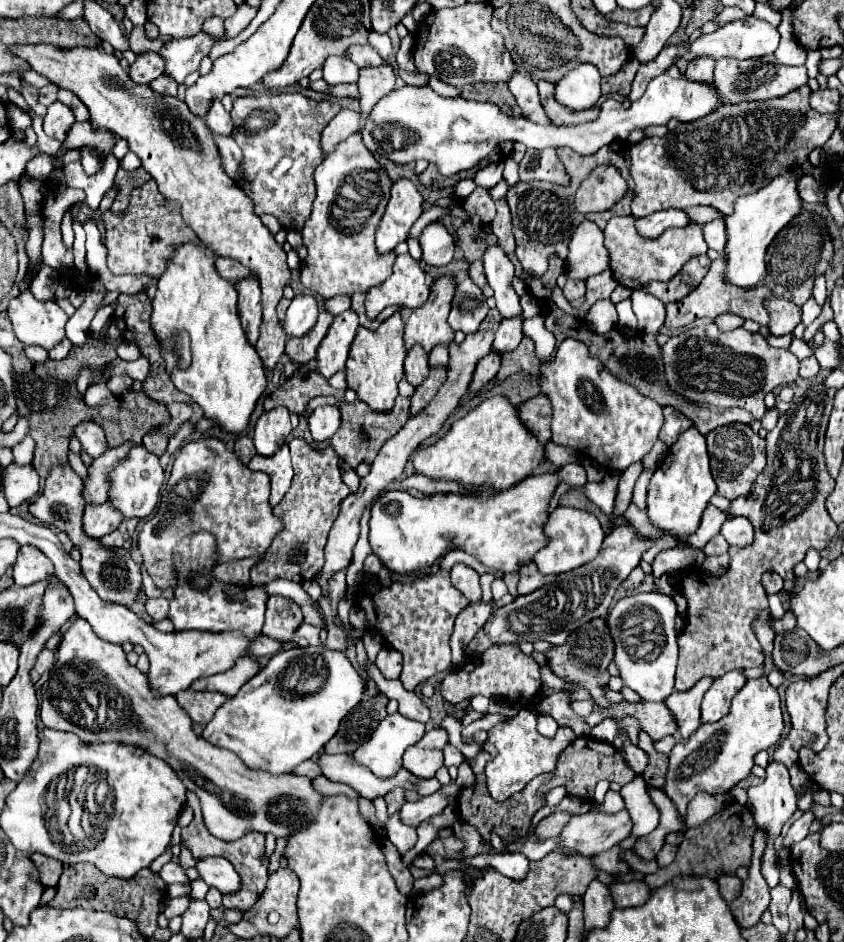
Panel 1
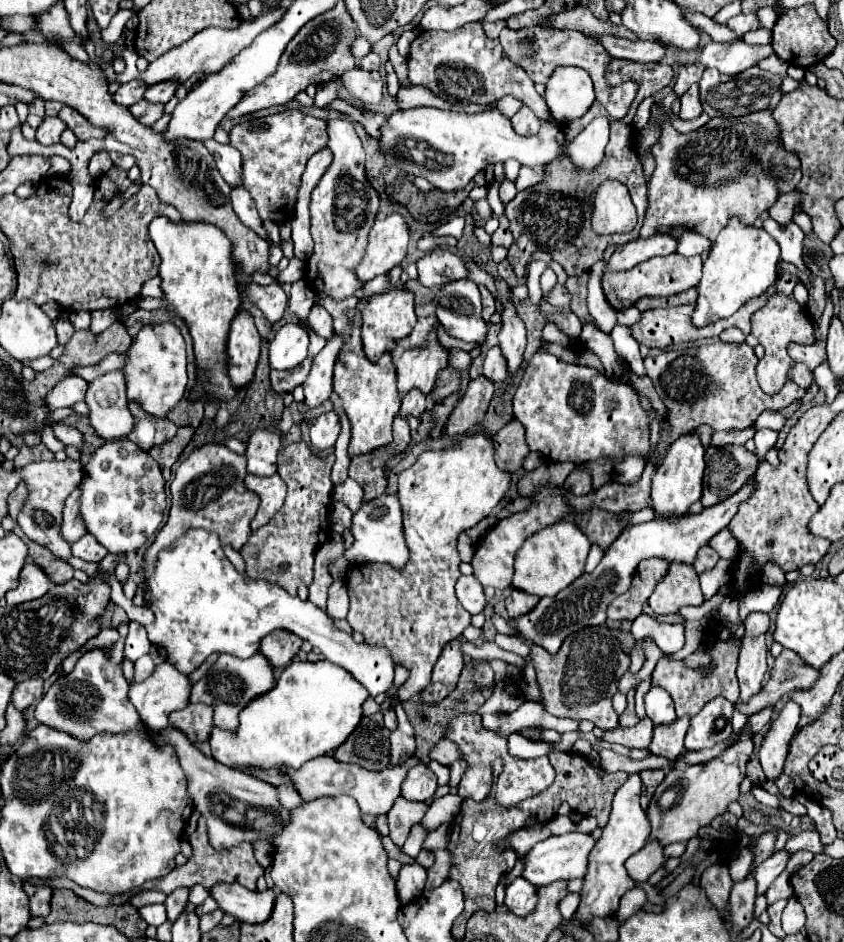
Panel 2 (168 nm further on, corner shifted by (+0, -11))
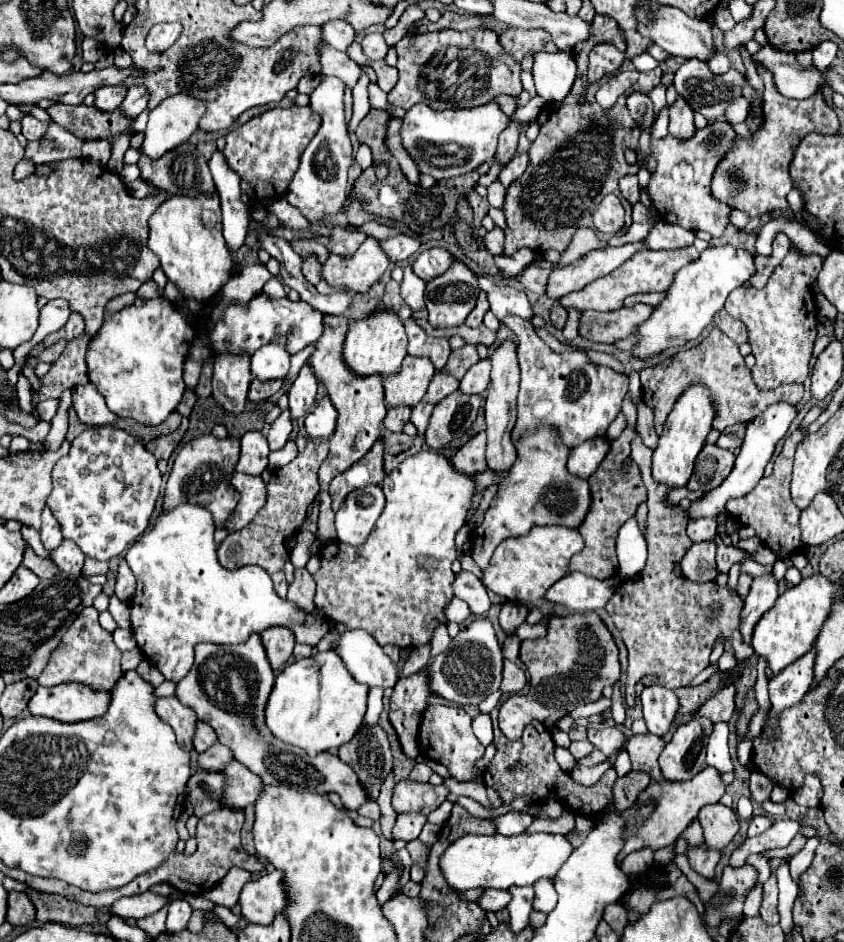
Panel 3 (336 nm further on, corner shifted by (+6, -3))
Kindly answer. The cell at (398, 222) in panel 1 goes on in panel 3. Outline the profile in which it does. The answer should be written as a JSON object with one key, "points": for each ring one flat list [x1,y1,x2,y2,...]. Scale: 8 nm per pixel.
{"points":[[369,235,351,257,331,255,325,261,321,275,327,285,345,285,355,293,365,293,375,281,381,279,389,263,389,255,383,251,379,239]]}

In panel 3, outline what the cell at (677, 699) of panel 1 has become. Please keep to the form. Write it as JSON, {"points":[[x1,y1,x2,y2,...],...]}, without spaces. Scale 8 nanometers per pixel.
{"points":[[645,733,645,735,633,735,627,741,627,753,631,757,633,769,635,771,645,771,651,775,651,779,661,781,661,767,657,767,657,759,661,755,665,747,665,739,657,737,653,733]]}

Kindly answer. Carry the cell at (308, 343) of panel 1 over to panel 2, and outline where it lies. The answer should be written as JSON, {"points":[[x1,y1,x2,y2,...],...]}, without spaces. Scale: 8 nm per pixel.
{"points":[[305,359,301,367,295,367,291,371,271,371,271,389,273,393,293,393,297,385,301,385,307,379,307,371,311,369,311,359]]}

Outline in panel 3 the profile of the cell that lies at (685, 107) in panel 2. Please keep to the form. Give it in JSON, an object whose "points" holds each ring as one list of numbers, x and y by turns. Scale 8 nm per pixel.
{"points":[[681,95,677,97,677,101,669,107,669,133,681,139,687,139,693,135,695,125,693,125,693,109,689,107,689,103,685,103,685,99,681,99]]}

